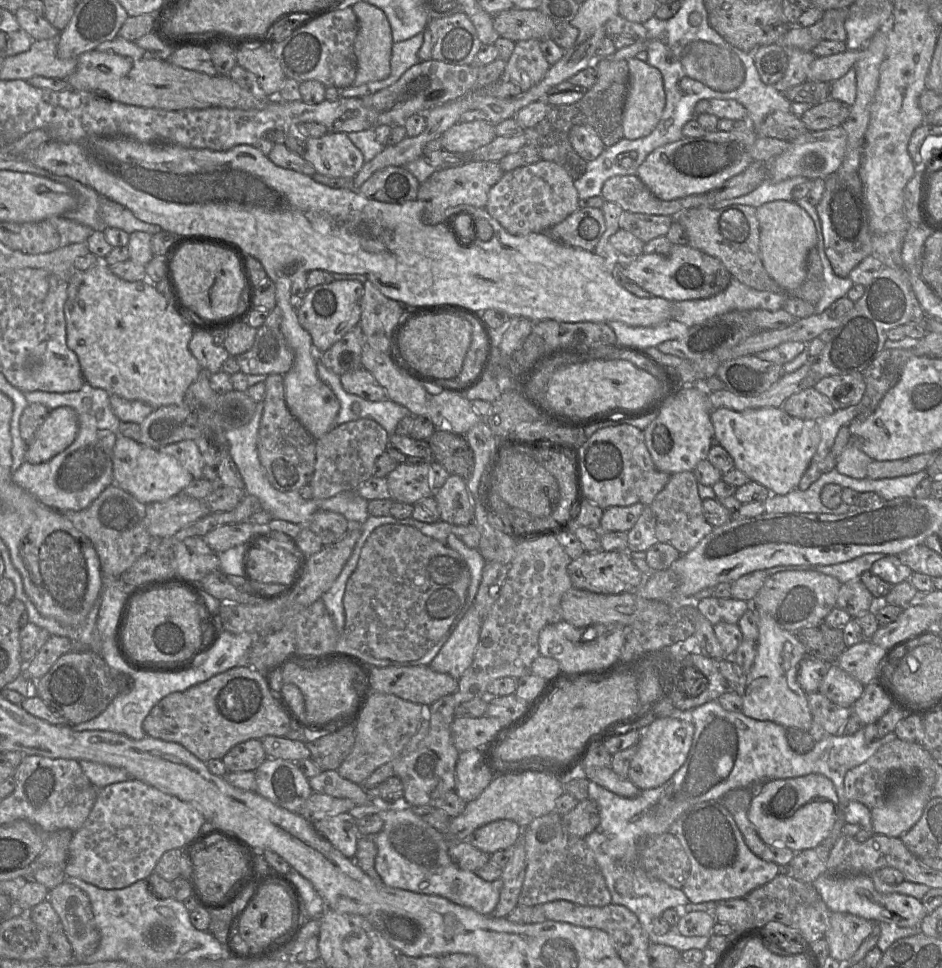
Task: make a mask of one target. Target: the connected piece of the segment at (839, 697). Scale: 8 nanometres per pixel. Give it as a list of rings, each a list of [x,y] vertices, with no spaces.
[[[834,663],[830,666],[818,691],[839,706],[852,707],[862,695],[864,687],[865,685]]]

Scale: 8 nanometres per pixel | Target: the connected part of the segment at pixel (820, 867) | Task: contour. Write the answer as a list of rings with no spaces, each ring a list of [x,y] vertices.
[[[819,845],[814,849],[798,852],[783,871],[797,880],[812,884],[819,876],[827,873],[830,851]]]

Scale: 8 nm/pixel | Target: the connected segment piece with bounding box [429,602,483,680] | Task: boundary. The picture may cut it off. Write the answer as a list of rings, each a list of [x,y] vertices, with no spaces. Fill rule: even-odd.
[[[473,602],[429,667],[436,672],[460,679],[473,661],[482,623],[483,620]]]

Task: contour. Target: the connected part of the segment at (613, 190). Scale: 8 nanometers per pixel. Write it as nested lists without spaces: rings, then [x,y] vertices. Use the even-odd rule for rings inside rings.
[[[618,175],[609,178],[603,184],[600,196],[605,202],[618,204],[626,212],[670,216],[674,219],[687,210],[708,208],[717,204],[714,203],[712,194],[708,193],[663,201],[634,175]]]

